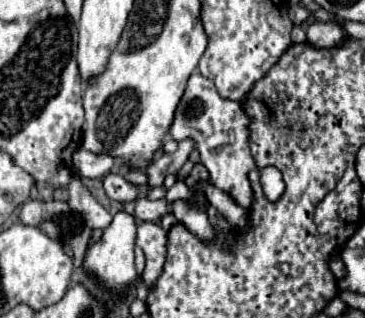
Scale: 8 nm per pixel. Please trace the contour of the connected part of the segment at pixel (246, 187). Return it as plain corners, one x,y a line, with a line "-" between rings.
193,73
189,77
185,95
181,97
181,103
175,111
175,119
171,125
171,135
177,141
183,141
187,137
197,141
197,149
201,155
201,163
211,175
211,181
221,191
229,191
233,199
243,207
251,209
253,203
253,191
247,179
247,173
251,171
251,151
249,151
249,135
251,135
251,117
245,113
243,103
223,99
215,85
203,77
201,73

